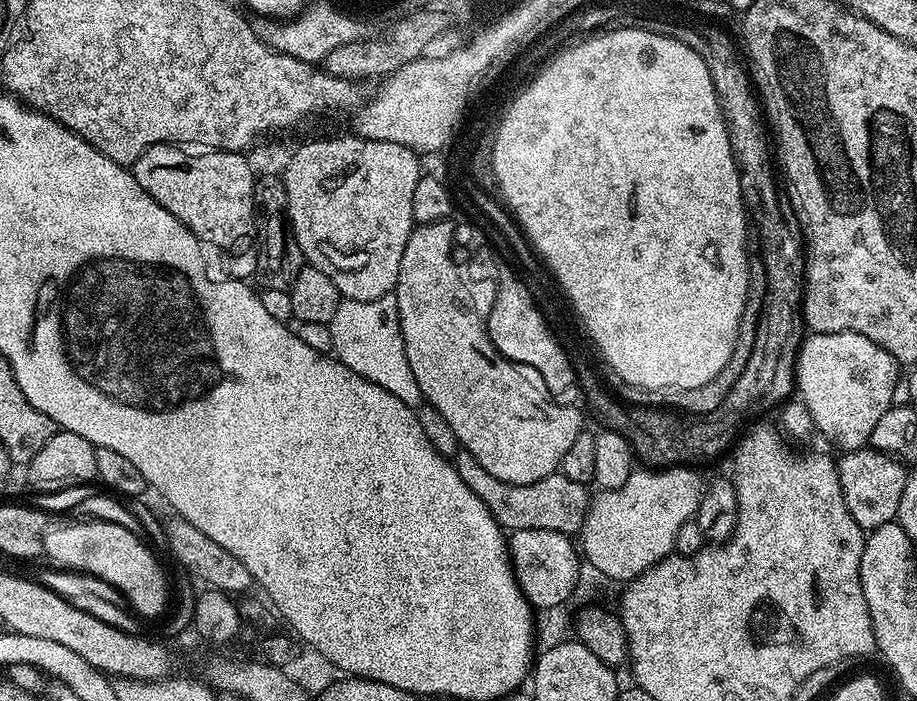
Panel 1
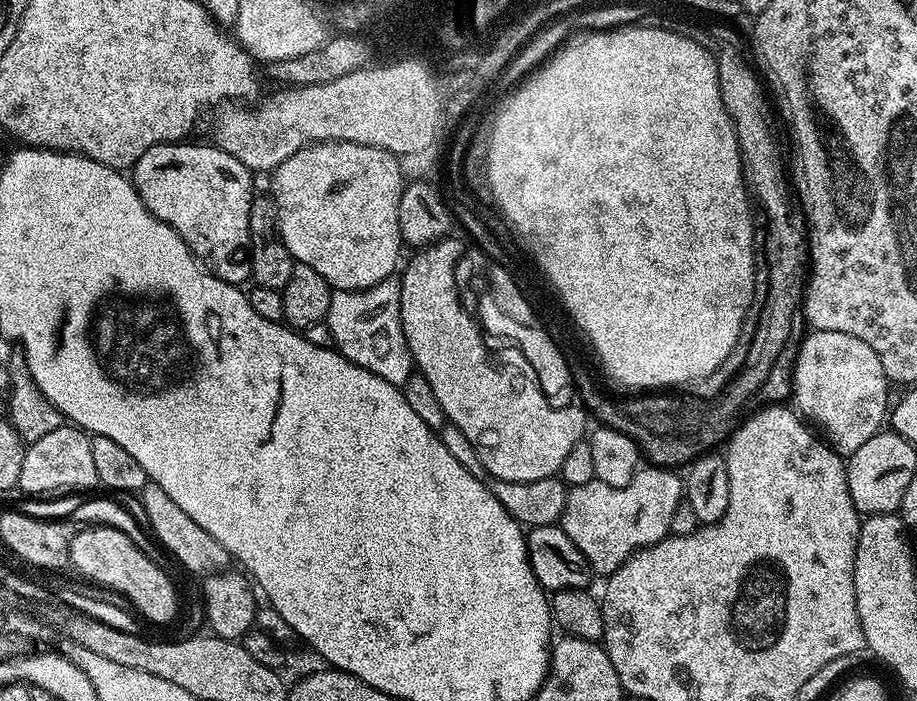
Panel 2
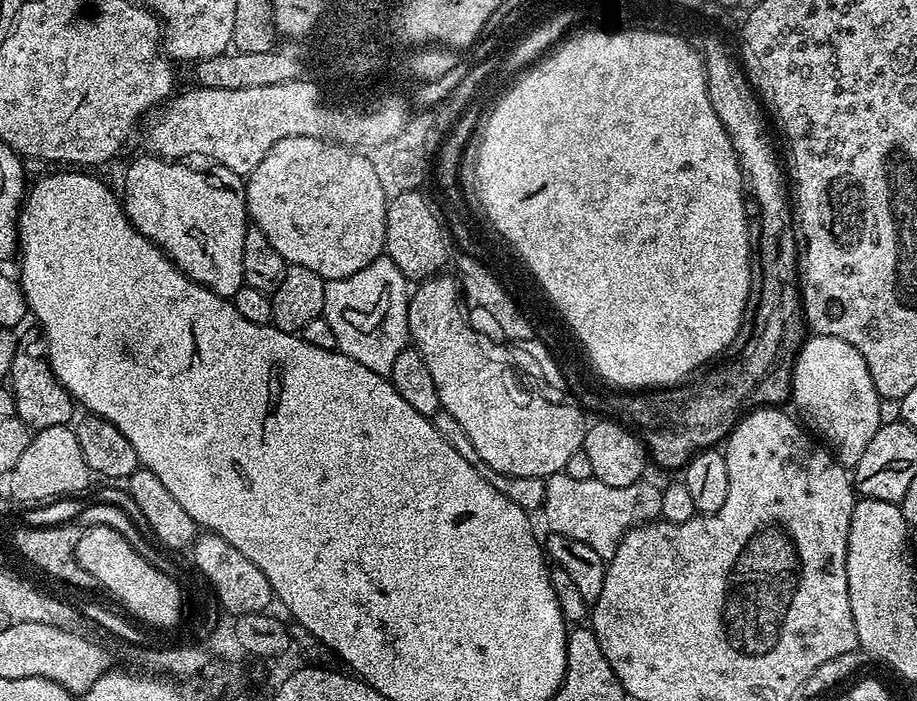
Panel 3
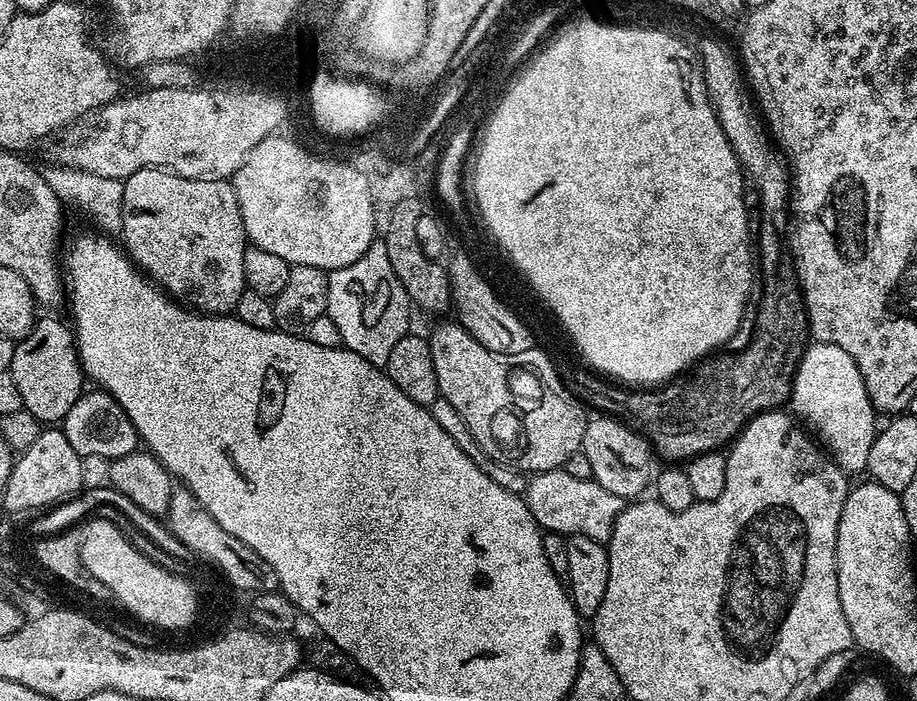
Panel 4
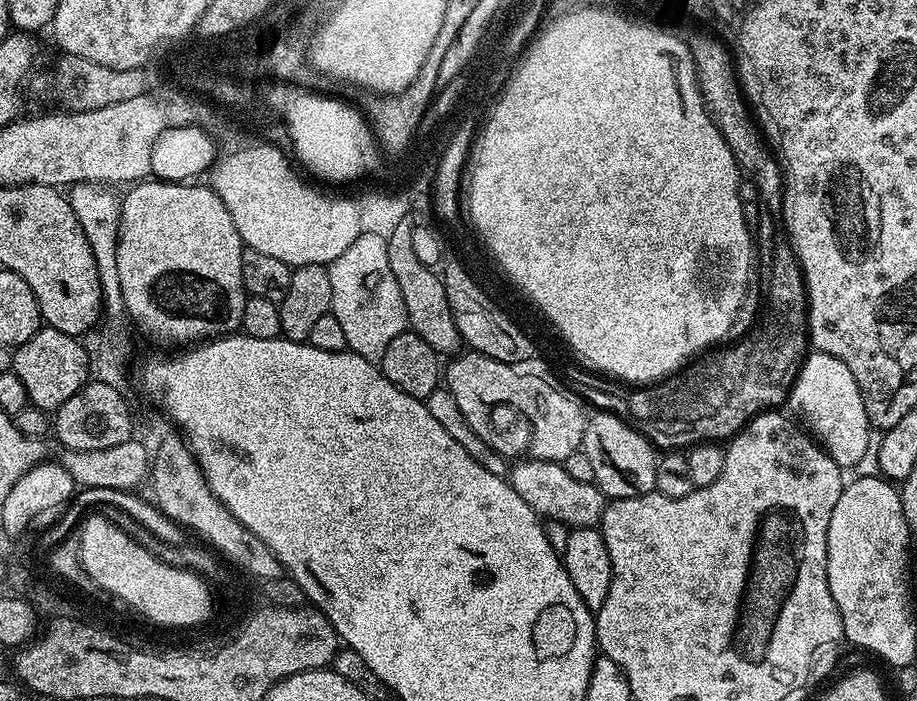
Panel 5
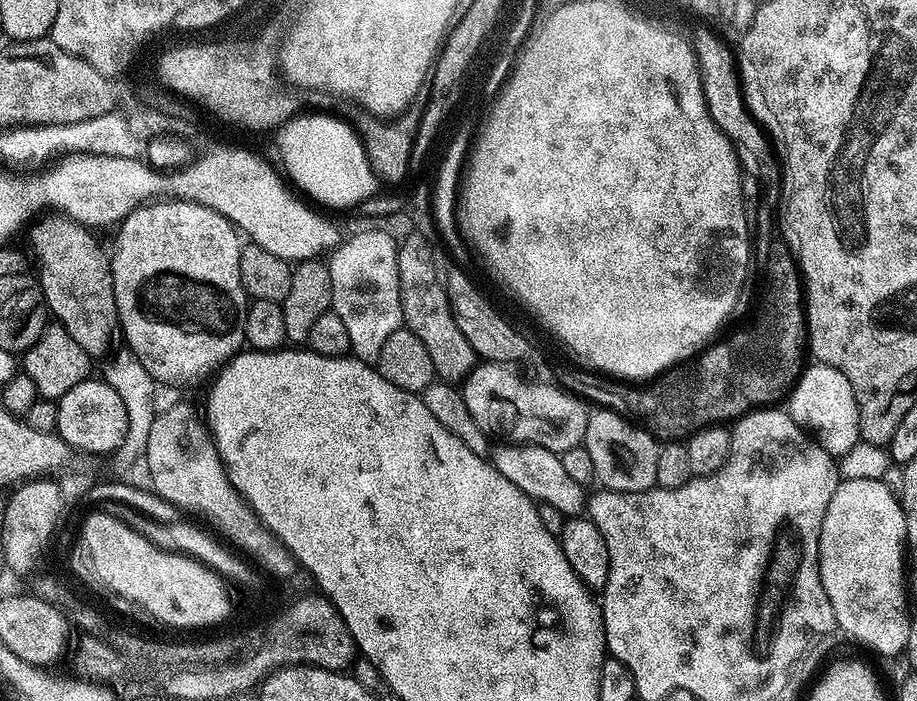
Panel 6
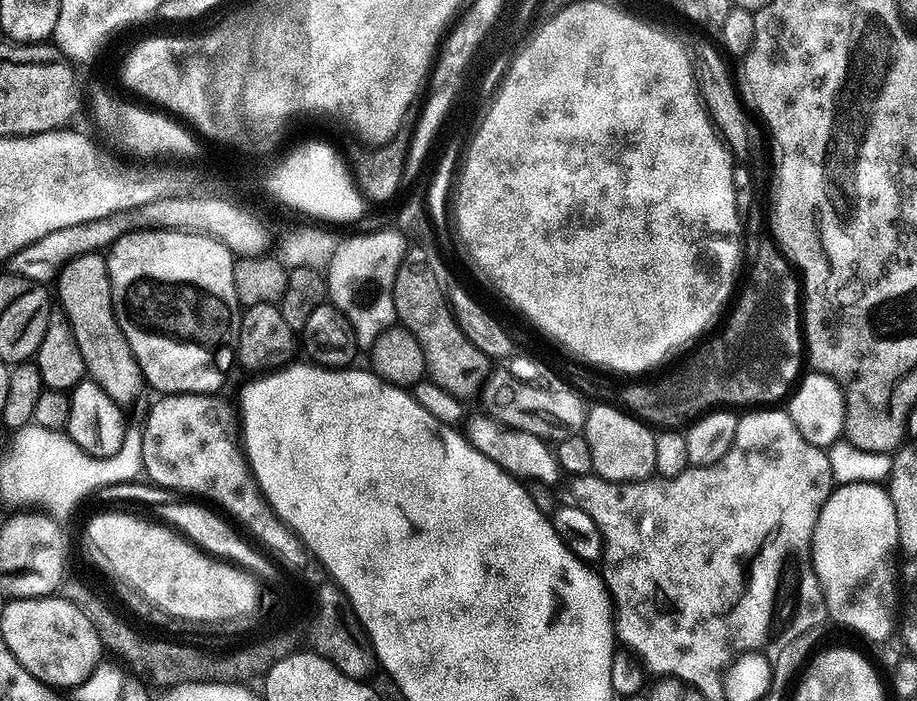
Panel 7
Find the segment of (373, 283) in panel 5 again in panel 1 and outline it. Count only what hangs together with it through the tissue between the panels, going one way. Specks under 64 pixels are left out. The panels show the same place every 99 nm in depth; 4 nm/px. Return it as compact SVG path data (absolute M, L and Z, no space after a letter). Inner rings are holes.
M395 295L374 298L374 302L341 299L338 310L334 310L334 318L327 325L332 335L332 352L337 360L350 366L354 374L374 382L374 386L390 390L394 398L402 398L402 402L413 410L420 407L420 387L414 379L414 370L410 370L410 362L406 362Z

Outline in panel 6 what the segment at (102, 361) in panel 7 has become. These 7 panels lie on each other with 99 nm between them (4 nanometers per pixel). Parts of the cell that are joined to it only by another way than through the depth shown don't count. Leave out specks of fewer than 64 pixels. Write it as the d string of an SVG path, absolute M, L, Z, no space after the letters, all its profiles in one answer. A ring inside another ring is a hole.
M52 214L49 220L41 219L36 229L32 232L32 240L36 243L36 256L40 259L40 272L38 283L48 311L64 327L66 334L86 350L90 358L104 356L112 339L118 336L118 321L116 319L116 299L114 298L114 282L112 281L112 262L109 253L100 249L100 244L95 240L93 233L83 224L69 220L60 214Z

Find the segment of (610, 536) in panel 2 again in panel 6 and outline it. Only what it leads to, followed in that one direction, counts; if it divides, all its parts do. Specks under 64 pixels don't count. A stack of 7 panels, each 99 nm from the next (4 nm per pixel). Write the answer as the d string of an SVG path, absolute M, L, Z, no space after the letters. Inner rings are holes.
M500 442L491 449L490 462L502 474L502 478L510 478L520 492L526 493L533 502L550 502L550 506L562 510L565 518L581 515L586 508L585 485L574 482L569 472L563 468L557 453L546 450L537 444L517 444Z

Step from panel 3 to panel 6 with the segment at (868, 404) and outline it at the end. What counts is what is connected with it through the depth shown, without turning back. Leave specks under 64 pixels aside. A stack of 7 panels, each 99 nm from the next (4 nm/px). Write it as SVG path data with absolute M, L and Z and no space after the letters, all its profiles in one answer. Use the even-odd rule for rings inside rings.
M813 363L805 367L787 397L786 408L792 421L800 425L834 457L844 456L850 446L861 443L860 407L856 404L854 390L850 382L846 382L846 374L830 366Z

